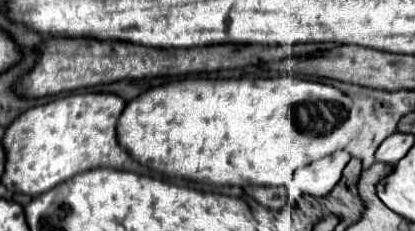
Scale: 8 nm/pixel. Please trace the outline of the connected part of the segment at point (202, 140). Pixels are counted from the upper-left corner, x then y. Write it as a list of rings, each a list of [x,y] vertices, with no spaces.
[[[280,76],[275,78],[251,78],[239,77],[229,79],[206,79],[200,77],[185,77],[174,80],[166,86],[152,87],[148,92],[140,94],[138,98],[128,102],[126,112],[122,112],[122,120],[118,120],[118,136],[122,136],[122,144],[126,144],[126,150],[134,160],[140,164],[168,174],[168,176],[180,176],[186,180],[194,182],[206,182],[214,186],[286,186],[292,180],[292,174],[298,168],[304,168],[312,164],[314,160],[320,160],[324,156],[334,154],[336,150],[344,150],[350,140],[354,140],[362,130],[362,116],[360,108],[346,96],[342,90],[336,86],[324,84],[324,82],[310,82],[310,80],[300,80],[294,76]]]

